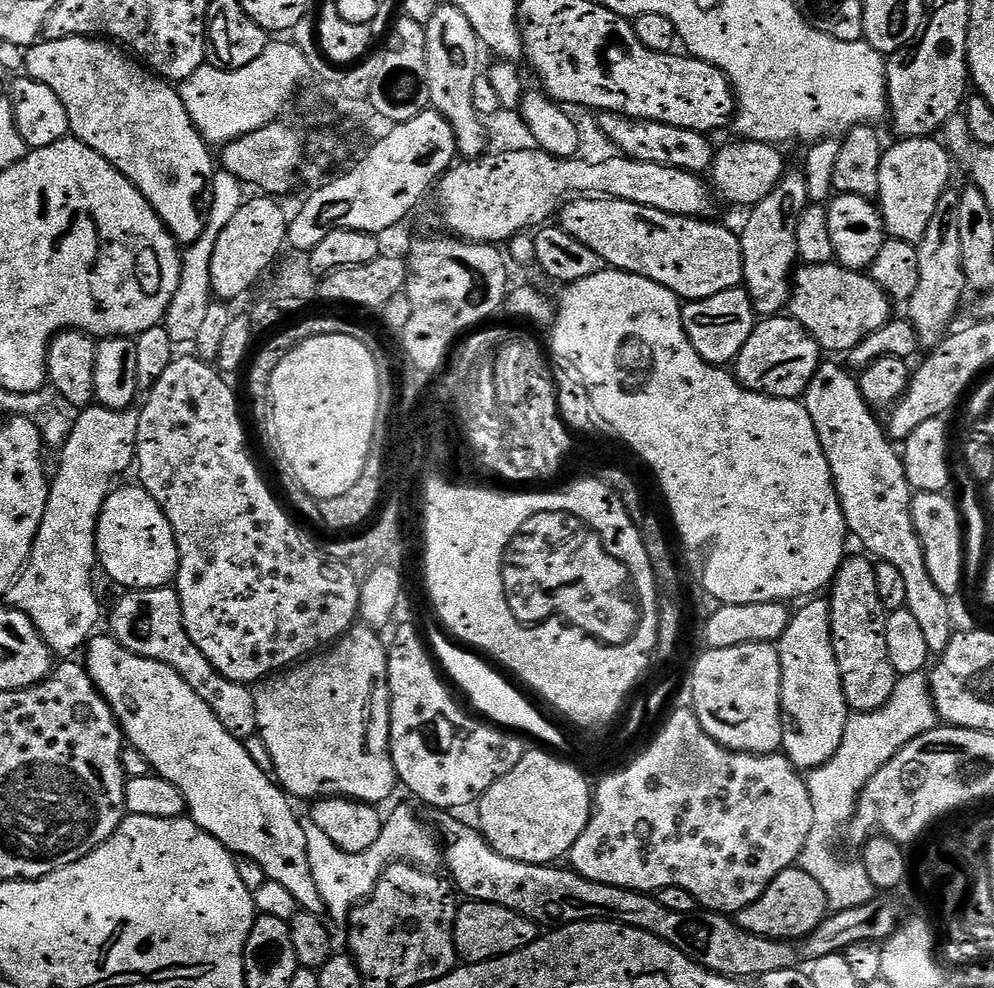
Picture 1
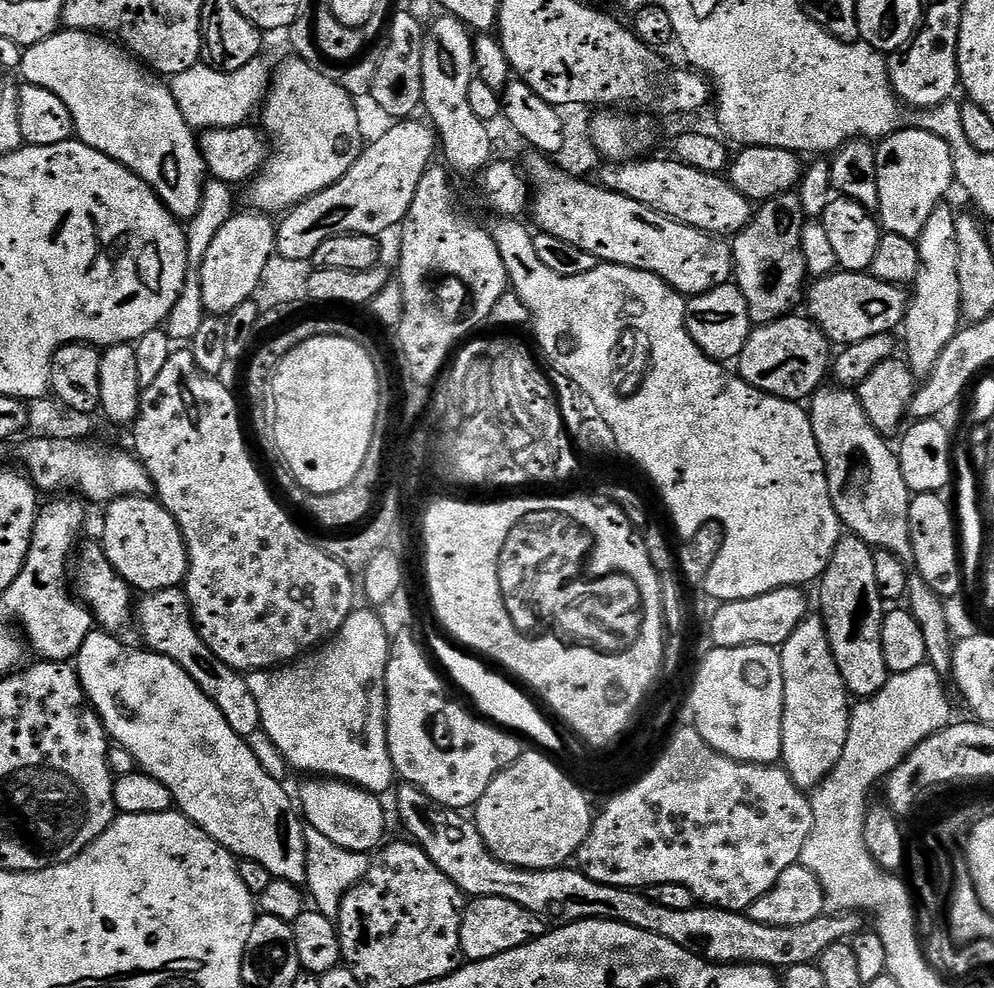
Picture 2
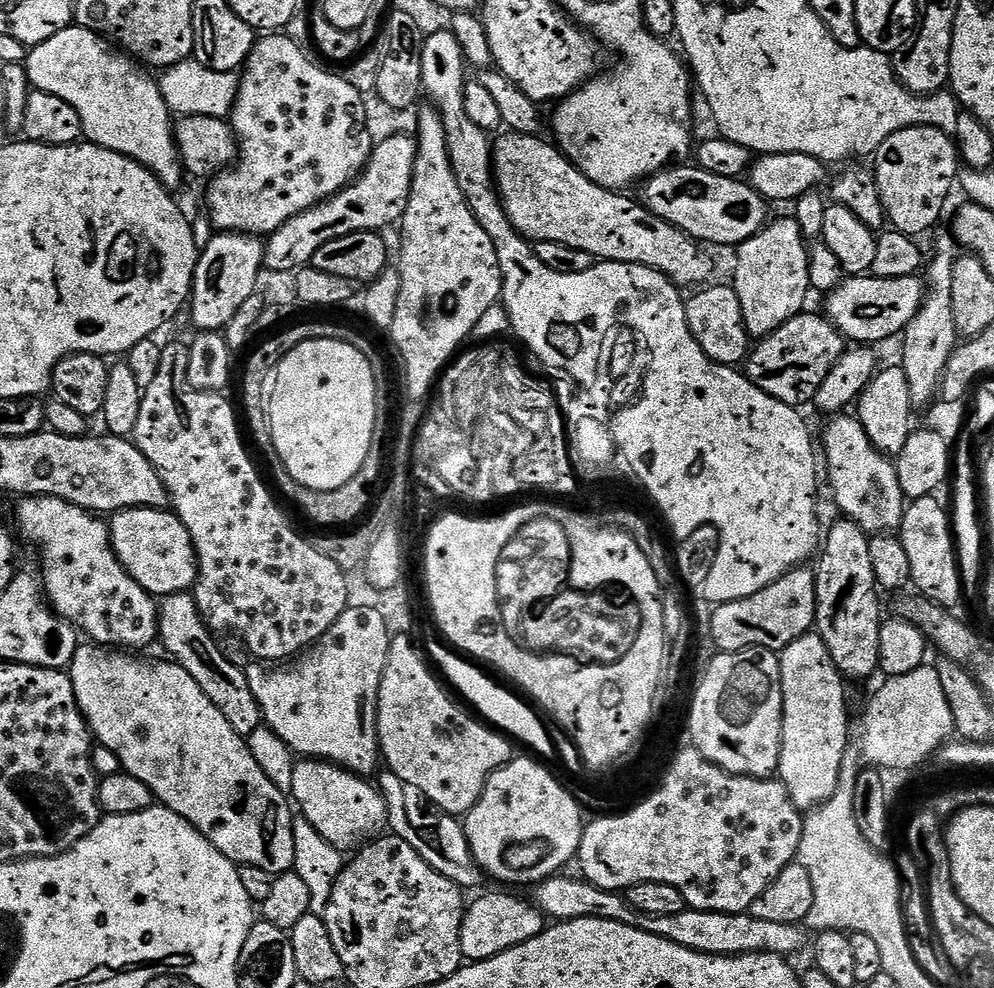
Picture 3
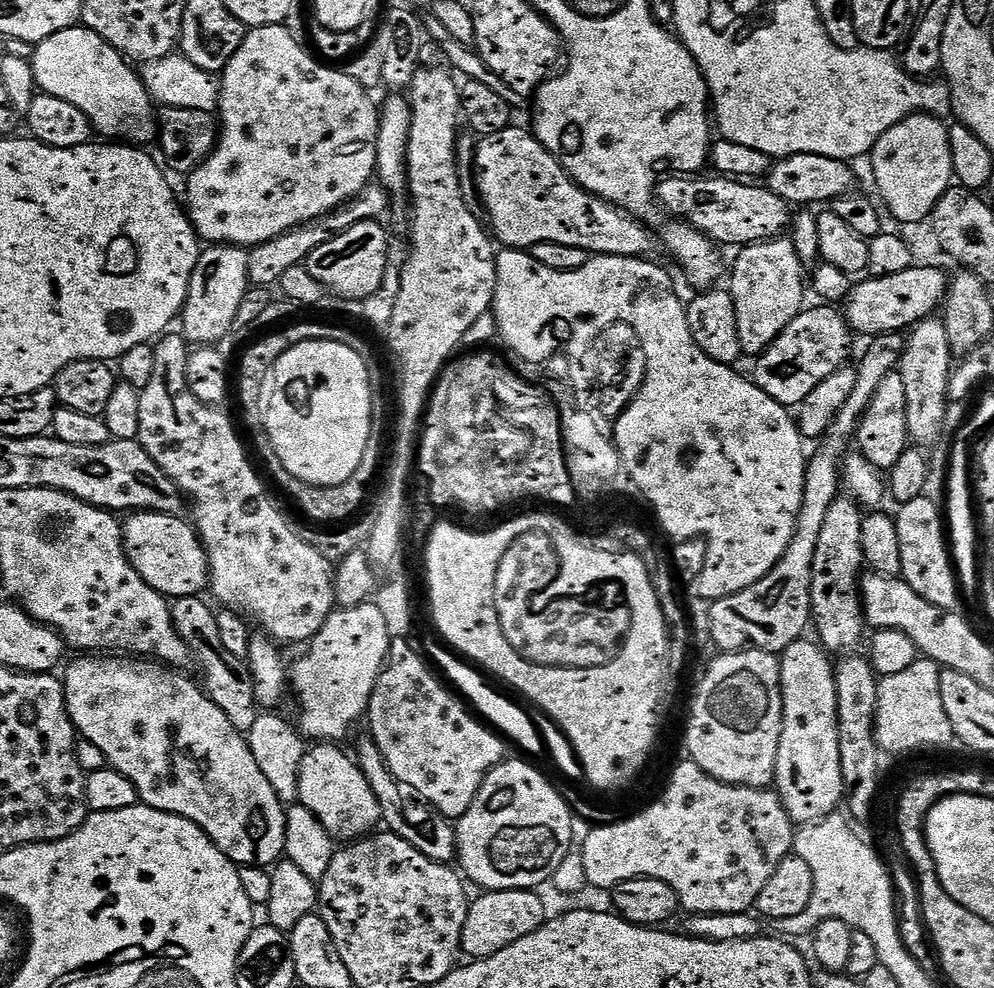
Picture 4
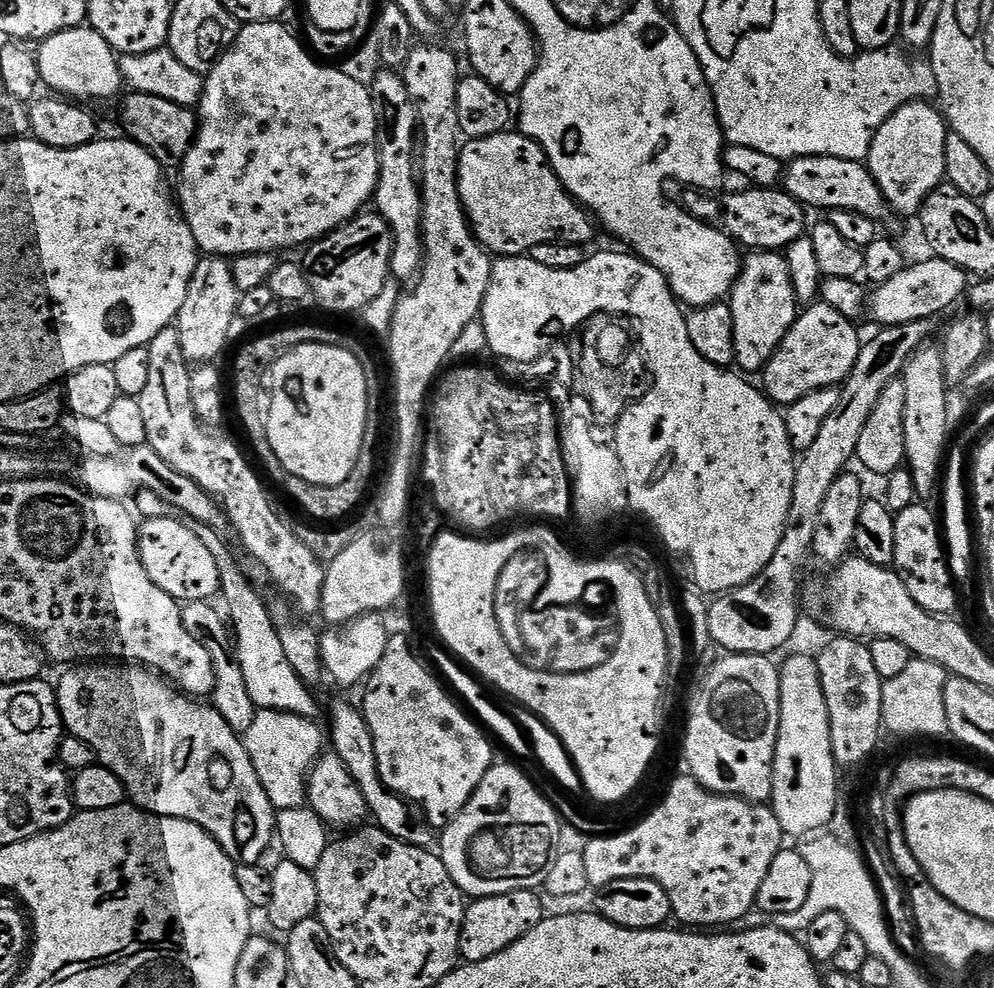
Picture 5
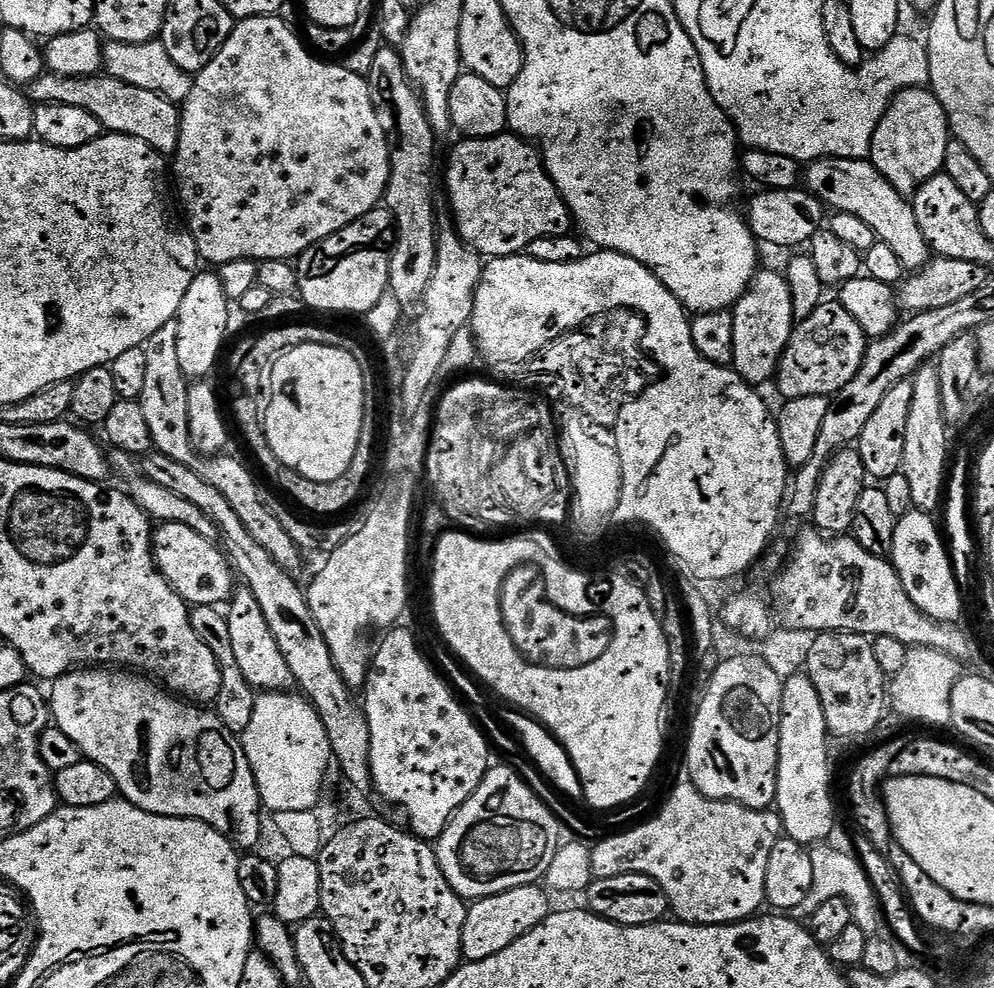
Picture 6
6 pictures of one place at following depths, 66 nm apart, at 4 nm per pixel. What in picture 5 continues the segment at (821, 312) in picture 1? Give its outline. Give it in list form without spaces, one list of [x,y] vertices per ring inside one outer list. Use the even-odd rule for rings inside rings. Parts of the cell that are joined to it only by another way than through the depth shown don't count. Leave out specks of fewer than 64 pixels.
[[[939,258],[920,260],[917,264],[909,263],[902,274],[894,274],[890,282],[879,285],[870,296],[870,312],[877,320],[877,325],[905,324],[919,320],[932,320],[939,312],[955,306],[959,300],[965,299],[970,287],[970,274],[966,269],[954,266],[954,262],[946,262]]]

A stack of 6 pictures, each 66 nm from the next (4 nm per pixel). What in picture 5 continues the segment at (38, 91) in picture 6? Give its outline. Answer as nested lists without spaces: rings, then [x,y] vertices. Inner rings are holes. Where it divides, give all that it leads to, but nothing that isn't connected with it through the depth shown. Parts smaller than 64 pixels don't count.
[[[129,91],[127,95],[123,97],[124,109],[120,112],[120,120],[124,123],[123,135],[148,148],[150,154],[154,154],[156,161],[165,169],[179,169],[196,140],[197,113],[191,108],[178,106],[178,102],[166,102],[166,98],[158,98],[154,94]]]

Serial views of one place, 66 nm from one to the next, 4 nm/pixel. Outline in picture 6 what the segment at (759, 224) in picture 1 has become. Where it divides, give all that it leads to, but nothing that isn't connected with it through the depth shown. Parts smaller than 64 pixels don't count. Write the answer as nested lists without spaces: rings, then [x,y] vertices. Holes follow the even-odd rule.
[[[761,267],[731,313],[734,318],[734,358],[731,367],[748,384],[761,386],[767,380],[769,383],[775,377],[797,323],[794,304],[790,302],[790,286],[783,271]]]

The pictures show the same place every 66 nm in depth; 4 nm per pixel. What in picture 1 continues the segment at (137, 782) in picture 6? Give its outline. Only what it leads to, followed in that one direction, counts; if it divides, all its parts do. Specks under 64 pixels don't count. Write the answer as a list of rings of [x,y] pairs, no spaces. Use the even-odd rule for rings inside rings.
[[[111,634],[100,635],[93,635],[86,645],[86,667],[94,686],[112,707],[125,741],[138,750],[142,758],[146,758],[149,769],[155,775],[166,778],[166,782],[174,782],[174,786],[182,790],[187,815],[196,825],[202,826],[209,836],[218,838],[218,842],[228,847],[229,853],[254,858],[254,862],[266,870],[269,880],[282,882],[282,886],[294,894],[297,905],[303,911],[323,917],[326,912],[324,899],[318,890],[316,875],[310,870],[301,817],[292,809],[293,801],[284,789],[269,773],[261,770],[258,762],[250,758],[247,743],[234,738],[234,734],[230,734],[230,730],[218,722],[214,710],[210,710],[210,706],[206,706],[206,702],[202,702],[202,698],[190,690],[188,683],[174,669],[126,650]]]

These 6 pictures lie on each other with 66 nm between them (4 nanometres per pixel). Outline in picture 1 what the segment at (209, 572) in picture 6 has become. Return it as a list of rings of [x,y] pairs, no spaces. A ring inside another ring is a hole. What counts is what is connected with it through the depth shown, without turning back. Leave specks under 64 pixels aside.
[[[120,488],[108,493],[100,511],[100,518],[96,521],[96,558],[99,567],[120,587],[120,590],[141,592],[151,588],[169,587],[176,579],[178,570],[178,546],[174,538],[174,530],[166,518],[164,511],[150,498],[145,488]]]

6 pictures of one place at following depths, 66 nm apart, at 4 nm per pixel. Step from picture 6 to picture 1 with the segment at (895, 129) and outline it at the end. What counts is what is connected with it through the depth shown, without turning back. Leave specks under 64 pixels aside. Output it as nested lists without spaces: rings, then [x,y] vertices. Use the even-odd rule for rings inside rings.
[[[909,136],[895,142],[897,144],[884,148],[884,157],[878,170],[880,217],[884,220],[885,233],[891,239],[919,245],[920,239],[926,234],[926,226],[930,226],[930,218],[934,218],[934,210],[938,210],[938,198],[942,198],[942,194],[949,191],[948,179],[952,176],[954,157],[939,139],[932,136]]]

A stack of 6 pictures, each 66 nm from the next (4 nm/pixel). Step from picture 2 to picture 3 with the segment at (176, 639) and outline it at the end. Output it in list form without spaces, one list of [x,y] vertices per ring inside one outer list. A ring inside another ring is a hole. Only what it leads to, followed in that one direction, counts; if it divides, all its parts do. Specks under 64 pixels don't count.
[[[191,591],[175,592],[163,597],[158,604],[160,610],[159,643],[164,643],[164,648],[175,663],[180,664],[202,686],[202,694],[222,710],[226,722],[234,726],[234,730],[245,738],[254,734],[262,726],[260,707],[250,690],[248,673],[243,667],[239,668],[222,649],[216,645],[217,637],[207,620],[198,610],[196,597]]]

